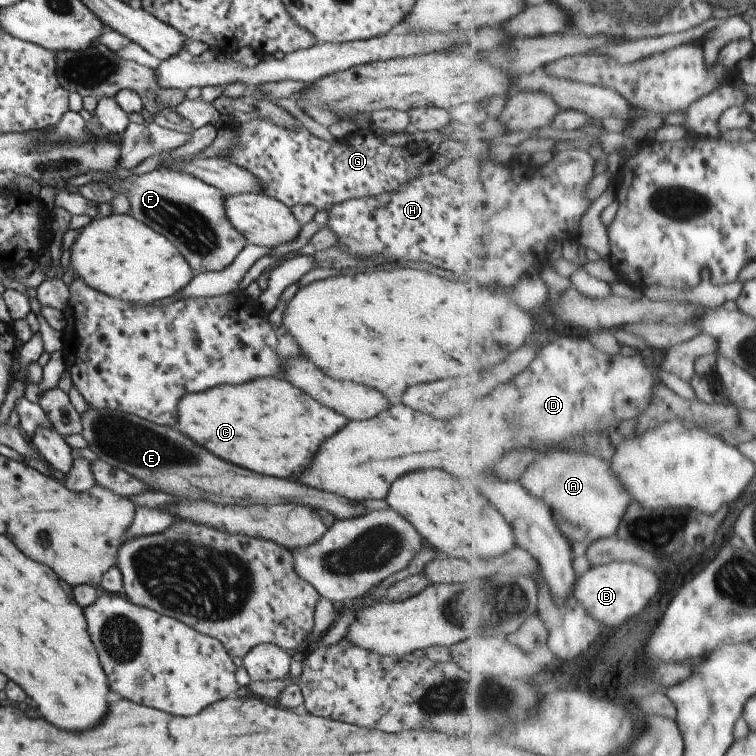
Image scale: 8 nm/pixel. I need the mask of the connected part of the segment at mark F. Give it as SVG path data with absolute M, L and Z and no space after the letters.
M91 171L74 177L70 184L79 185L103 182L109 188L117 190L118 194L125 192L128 196L130 217L140 223L145 223L155 232L163 235L179 254L187 261L192 274L220 271L233 261L248 243L236 231L224 215L224 192L218 188L205 184L202 180L180 173L179 171L150 171L141 175L132 175L122 182L112 183L105 180L111 171Z

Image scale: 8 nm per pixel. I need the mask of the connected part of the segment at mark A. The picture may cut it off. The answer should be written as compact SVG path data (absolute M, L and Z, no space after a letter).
M551 451L550 453L544 453L542 456L537 456L531 463L531 466L529 466L529 470L519 478L519 481L533 496L542 500L552 510L554 521L556 522L558 529L567 537L567 540L571 544L579 542L587 543L588 541L596 541L605 537L615 537L615 532L621 530L621 527L619 527L618 524L621 524L623 515L626 515L627 506L631 504L631 501L634 501L634 498L630 495L630 490L627 490L626 485L623 486L621 477L613 478L611 472L610 464L601 458L597 458L597 456L591 456L591 454L567 454L567 452Z

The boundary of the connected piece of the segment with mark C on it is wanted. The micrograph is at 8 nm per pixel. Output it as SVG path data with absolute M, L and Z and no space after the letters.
M259 378L239 386L219 384L197 394L187 394L179 400L176 414L173 429L217 458L277 478L293 476L305 468L317 446L348 421L281 378Z

